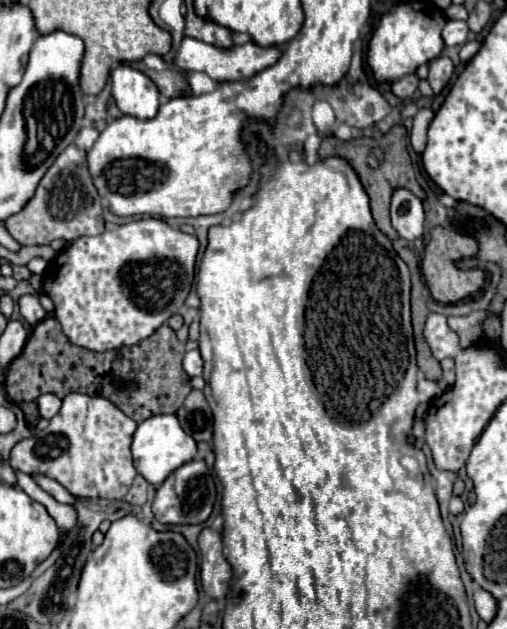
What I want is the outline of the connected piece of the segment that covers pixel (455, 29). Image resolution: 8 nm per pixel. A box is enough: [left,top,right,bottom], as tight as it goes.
[442,20,468,46]

